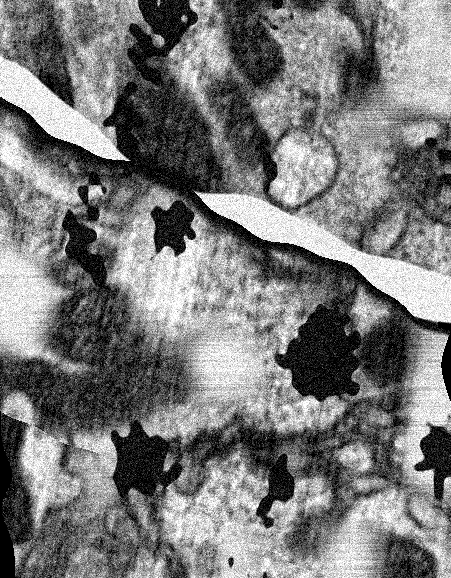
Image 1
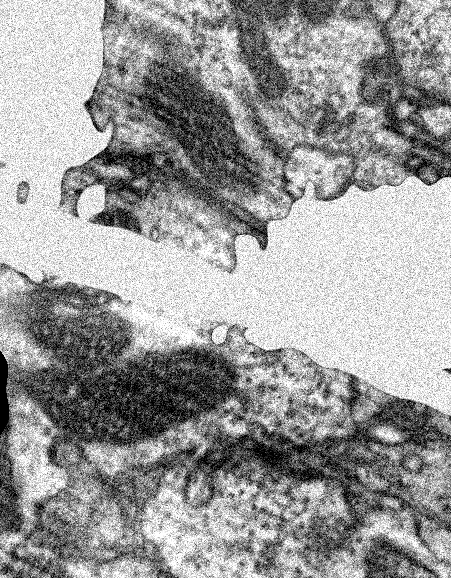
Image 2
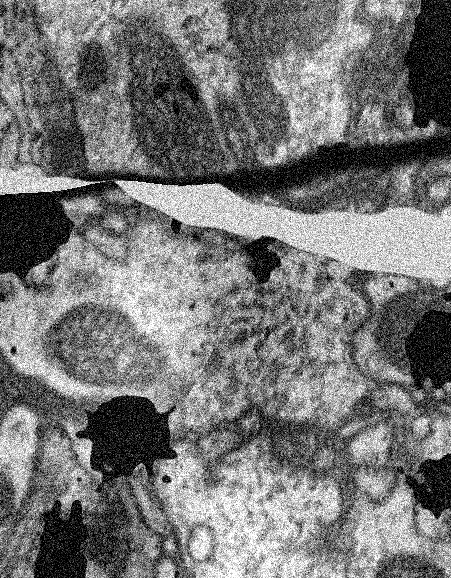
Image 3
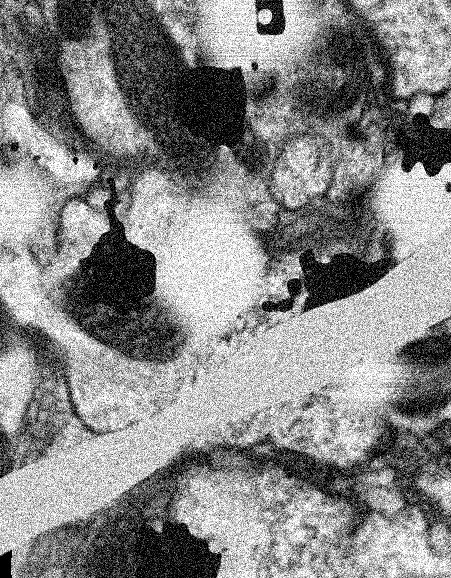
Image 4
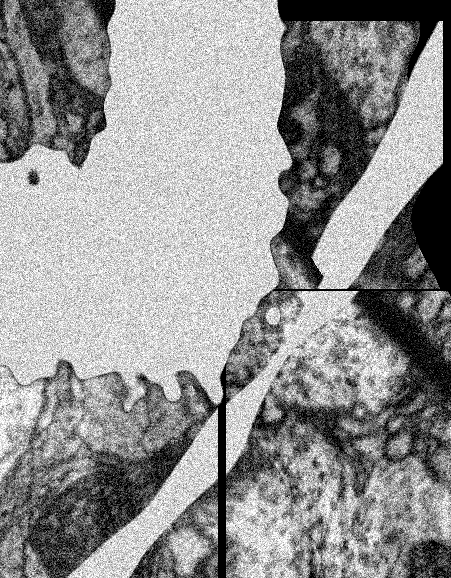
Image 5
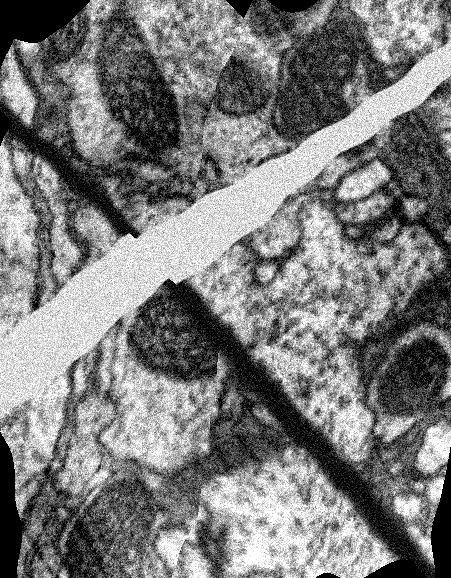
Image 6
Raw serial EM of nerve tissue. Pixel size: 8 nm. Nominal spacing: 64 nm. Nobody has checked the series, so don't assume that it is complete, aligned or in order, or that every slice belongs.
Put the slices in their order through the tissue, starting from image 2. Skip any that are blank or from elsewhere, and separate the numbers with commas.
2, 1, 3, 4, 5, 6

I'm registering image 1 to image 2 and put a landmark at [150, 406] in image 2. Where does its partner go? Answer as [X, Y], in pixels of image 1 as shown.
[137, 397]

